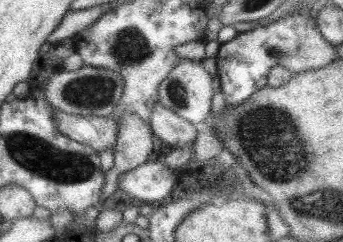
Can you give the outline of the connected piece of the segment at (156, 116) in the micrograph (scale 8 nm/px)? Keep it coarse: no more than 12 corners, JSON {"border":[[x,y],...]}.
{"border":[[159,102],[152,107],[152,135],[169,148],[193,143],[196,129]]}

